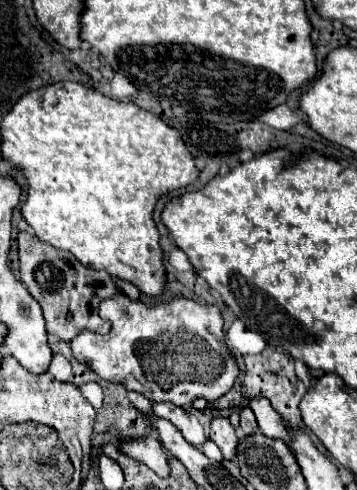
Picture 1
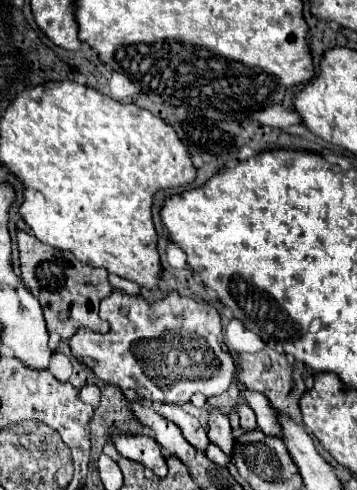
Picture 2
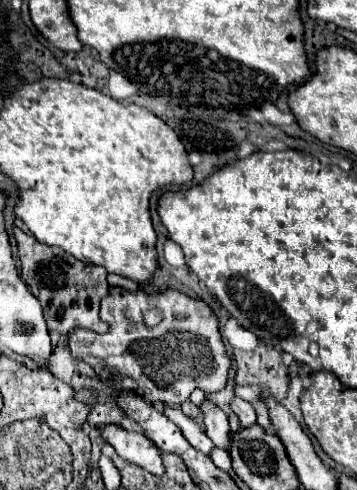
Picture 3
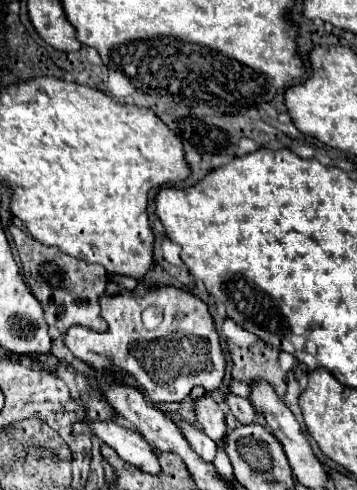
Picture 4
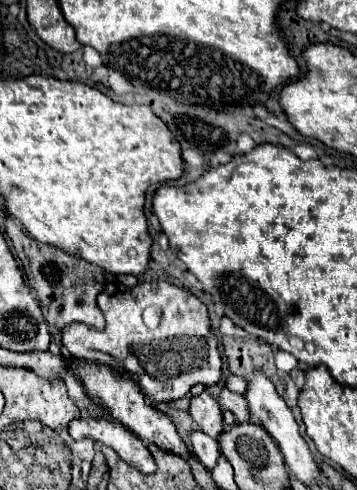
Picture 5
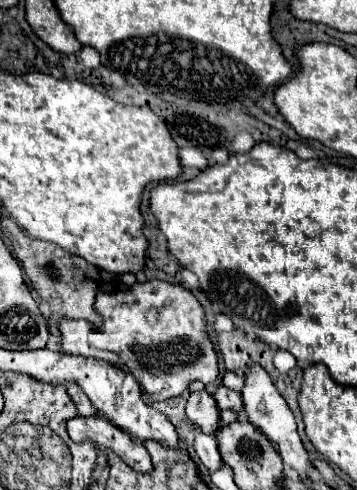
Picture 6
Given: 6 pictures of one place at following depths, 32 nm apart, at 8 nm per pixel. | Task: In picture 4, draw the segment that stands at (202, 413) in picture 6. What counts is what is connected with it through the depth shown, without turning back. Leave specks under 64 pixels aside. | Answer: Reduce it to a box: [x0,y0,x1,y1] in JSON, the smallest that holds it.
[194,394,226,444]

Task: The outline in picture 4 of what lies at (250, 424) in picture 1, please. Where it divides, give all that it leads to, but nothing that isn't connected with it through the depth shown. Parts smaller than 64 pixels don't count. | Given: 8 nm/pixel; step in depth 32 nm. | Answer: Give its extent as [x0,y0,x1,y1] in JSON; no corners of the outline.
[224,392,254,424]

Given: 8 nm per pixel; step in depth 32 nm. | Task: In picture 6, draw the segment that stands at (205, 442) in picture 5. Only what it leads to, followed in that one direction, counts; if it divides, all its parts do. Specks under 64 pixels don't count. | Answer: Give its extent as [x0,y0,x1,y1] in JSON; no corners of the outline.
[194,434,222,474]

